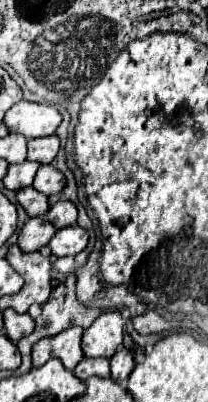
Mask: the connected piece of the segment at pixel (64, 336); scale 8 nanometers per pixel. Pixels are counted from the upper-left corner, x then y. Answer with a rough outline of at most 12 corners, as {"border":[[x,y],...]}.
{"border":[[81,327],[33,345],[33,365],[59,357],[73,371],[83,359]]}

